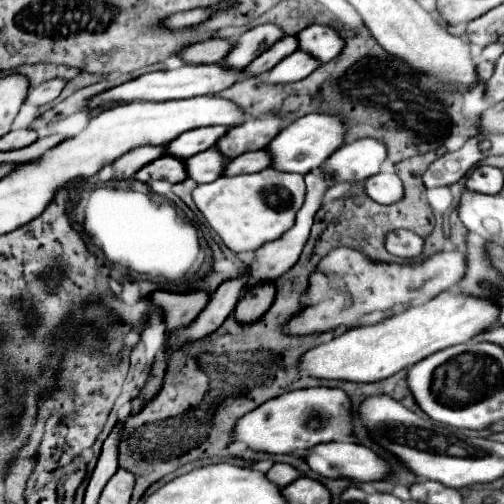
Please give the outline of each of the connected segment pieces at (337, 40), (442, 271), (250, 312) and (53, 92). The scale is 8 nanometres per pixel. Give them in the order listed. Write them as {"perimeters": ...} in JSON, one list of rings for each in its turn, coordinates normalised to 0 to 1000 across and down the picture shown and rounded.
{"perimeters":[[[[635,48],[603,56],[599,63],[591,63],[587,75],[591,75],[591,99],[611,99],[611,107],[619,107],[635,127],[647,127],[659,115],[667,115],[683,87],[667,60]]],[[[694,492],[659,496],[615,548],[611,583],[603,583],[599,619],[579,631],[567,651],[575,663],[623,663],[623,659],[663,659],[679,647],[698,651],[710,643],[710,631],[734,619],[766,619],[774,623],[786,611],[813,607],[821,599],[837,599],[861,591],[877,575],[909,563],[921,548],[925,520],[917,496],[869,500],[825,528],[794,528],[794,524],[746,524],[734,520],[722,504]]],[[[524,560],[508,563],[488,575],[484,591],[468,603],[464,627],[472,639],[508,639],[508,631],[520,631],[524,619],[532,619],[532,607],[544,599],[544,563]]],[[[103,155],[87,167],[79,167],[75,175],[63,175],[56,183],[56,194],[52,202],[60,206],[71,206],[71,210],[83,210],[83,206],[99,206],[103,198],[115,194],[115,187],[123,183],[123,175],[131,171],[131,159],[127,155]]]]}

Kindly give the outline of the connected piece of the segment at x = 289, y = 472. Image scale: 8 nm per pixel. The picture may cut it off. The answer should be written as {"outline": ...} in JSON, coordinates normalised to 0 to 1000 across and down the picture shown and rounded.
{"outline":[[[544,921],[532,940],[528,940],[540,956],[548,956],[552,964],[571,964],[571,956],[583,956],[587,948],[599,944],[595,933],[587,933],[583,925],[575,921]]]}

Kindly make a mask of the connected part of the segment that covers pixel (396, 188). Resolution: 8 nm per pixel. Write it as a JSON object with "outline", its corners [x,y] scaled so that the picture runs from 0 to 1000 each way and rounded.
{"outline":[[[754,341],[746,349],[734,349],[722,365],[726,365],[726,385],[750,405],[778,405],[802,393],[798,357],[782,341]]]}

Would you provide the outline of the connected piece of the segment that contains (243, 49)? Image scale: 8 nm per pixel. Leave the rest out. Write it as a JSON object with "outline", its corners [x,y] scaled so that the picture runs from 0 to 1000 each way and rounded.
{"outline":[[[516,48],[488,60],[456,95],[448,115],[440,119],[452,135],[484,135],[492,131],[512,107],[528,103],[544,83],[560,75],[560,60],[548,48]]]}

